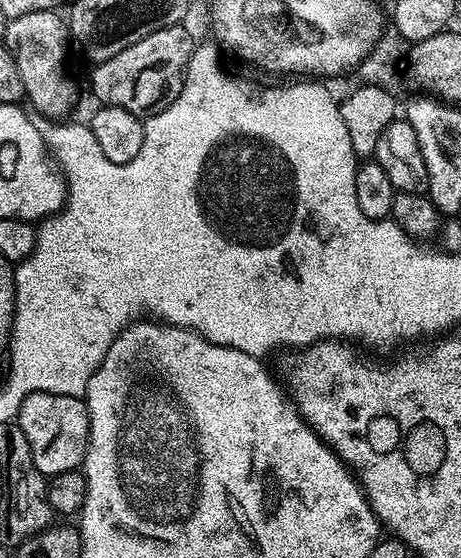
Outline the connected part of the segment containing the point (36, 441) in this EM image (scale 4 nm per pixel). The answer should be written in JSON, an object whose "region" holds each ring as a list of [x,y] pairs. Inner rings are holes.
{"region":[[[33,393],[20,403],[16,418],[24,439],[32,451],[32,463],[49,479],[60,475],[60,471],[72,471],[86,460],[86,448],[90,442],[90,416],[82,397],[59,393]]]}

